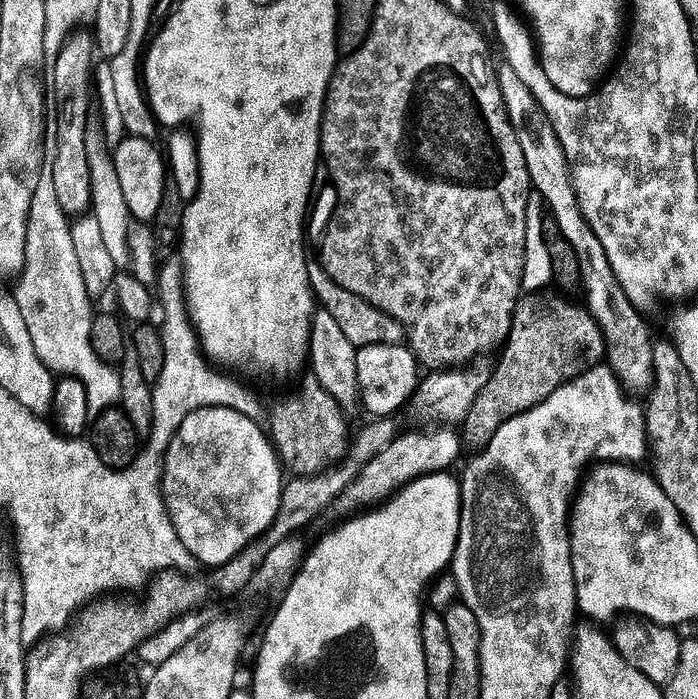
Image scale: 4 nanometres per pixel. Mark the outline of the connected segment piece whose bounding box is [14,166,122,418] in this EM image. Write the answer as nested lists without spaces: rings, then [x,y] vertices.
[[[46,166],[42,178],[38,178],[38,190],[34,190],[34,202],[30,202],[30,218],[26,226],[26,262],[15,281],[15,302],[22,310],[27,329],[34,340],[38,358],[53,374],[80,381],[86,390],[90,406],[90,417],[97,418],[104,412],[115,409],[121,403],[122,382],[120,373],[111,364],[104,364],[94,352],[92,345],[92,322],[94,300],[88,295],[85,279],[82,278],[81,265],[78,263],[77,251],[74,250],[70,217],[58,206],[58,193],[54,191],[54,170]]]

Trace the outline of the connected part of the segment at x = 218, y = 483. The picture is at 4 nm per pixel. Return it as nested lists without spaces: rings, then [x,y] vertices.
[[[233,408],[192,412],[164,453],[162,491],[182,546],[208,570],[223,567],[266,534],[282,506],[286,469],[269,433]]]

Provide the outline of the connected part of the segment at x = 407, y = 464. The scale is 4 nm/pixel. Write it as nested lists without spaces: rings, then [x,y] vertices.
[[[440,426],[438,430],[424,430],[422,432],[401,433],[376,455],[362,470],[354,483],[333,501],[328,512],[344,520],[367,508],[372,508],[391,499],[410,481],[418,477],[428,476],[430,473],[449,471],[451,465],[464,452],[461,435],[450,426]]]

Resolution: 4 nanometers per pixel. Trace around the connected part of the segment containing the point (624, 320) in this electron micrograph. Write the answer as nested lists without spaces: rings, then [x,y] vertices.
[[[513,74],[507,75],[507,78],[499,77],[498,82],[510,119],[518,126],[519,142],[526,156],[527,169],[530,170],[533,187],[539,195],[541,193],[543,198],[550,202],[550,208],[562,236],[574,252],[586,296],[584,306],[598,322],[599,328],[603,330],[608,366],[619,378],[625,391],[632,394],[647,393],[651,391],[655,376],[653,370],[654,339],[652,340],[650,330],[639,313],[641,312],[639,307],[625,294],[617,281],[609,259],[606,258],[601,240],[596,238],[582,216],[572,187],[571,165],[567,156],[561,148],[552,125],[547,121],[538,102],[524,82],[521,82]]]

